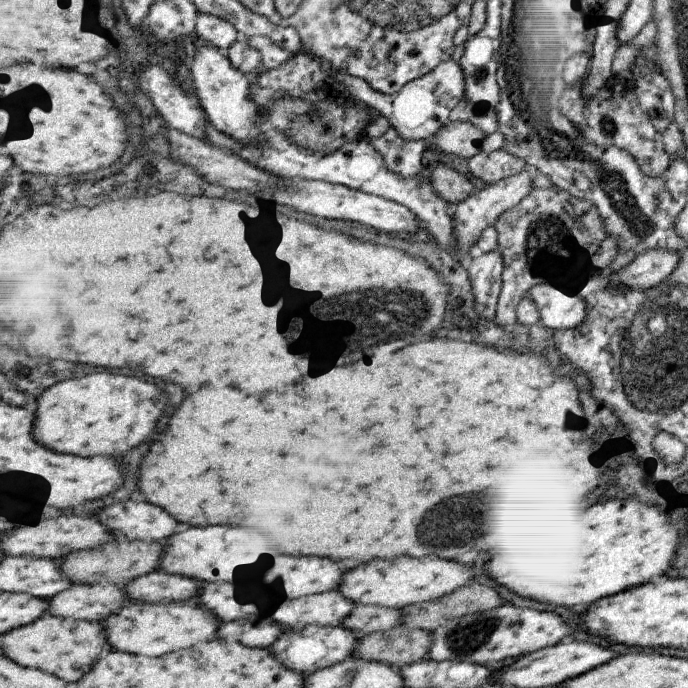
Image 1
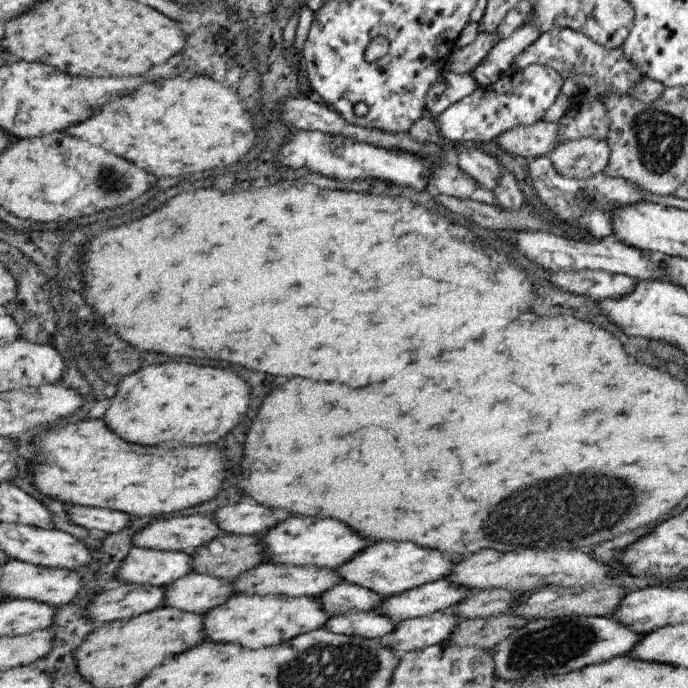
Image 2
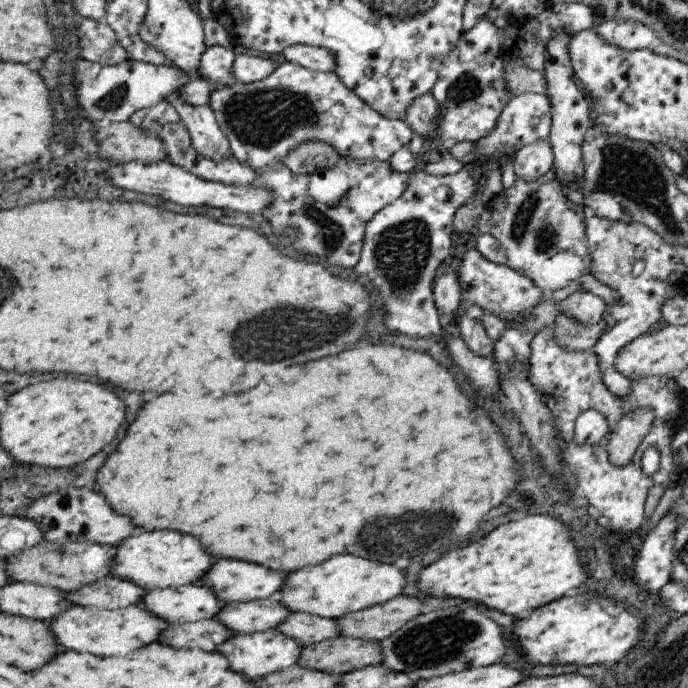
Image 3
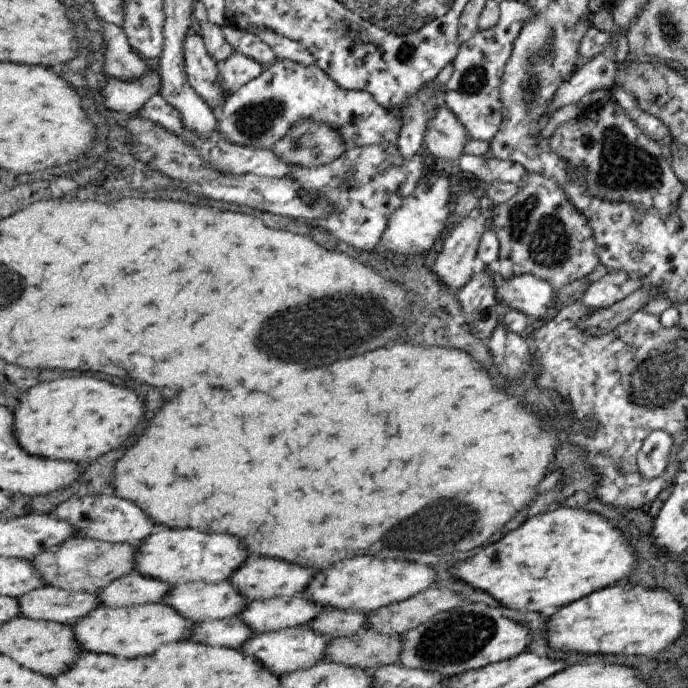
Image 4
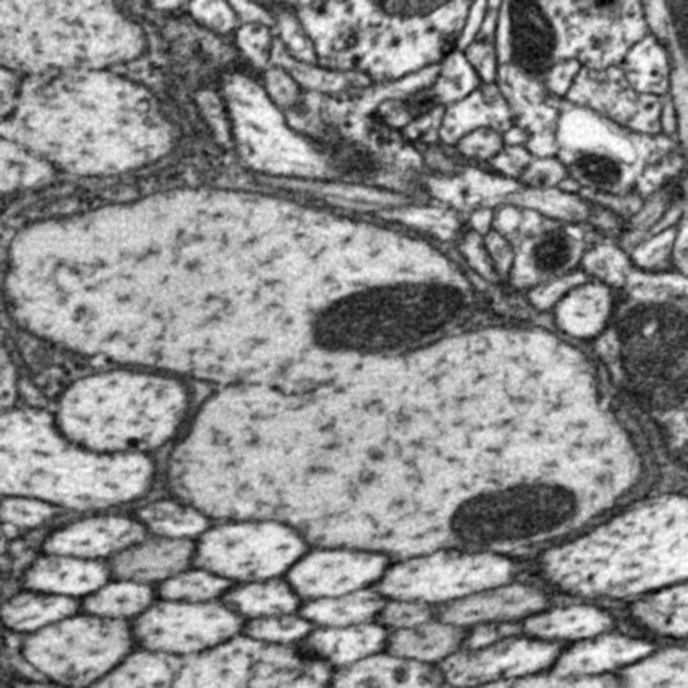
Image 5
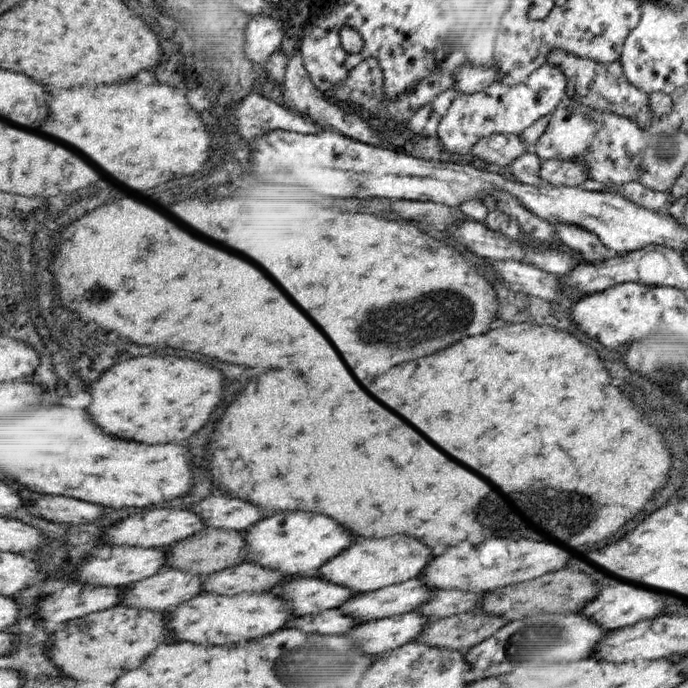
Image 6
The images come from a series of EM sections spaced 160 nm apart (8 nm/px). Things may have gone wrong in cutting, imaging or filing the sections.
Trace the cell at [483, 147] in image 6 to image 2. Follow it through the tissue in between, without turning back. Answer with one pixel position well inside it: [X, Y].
[540, 138]

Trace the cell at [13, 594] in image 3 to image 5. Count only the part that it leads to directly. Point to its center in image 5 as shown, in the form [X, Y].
[118, 600]

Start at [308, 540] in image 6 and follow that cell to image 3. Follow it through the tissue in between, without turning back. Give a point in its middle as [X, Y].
[154, 561]

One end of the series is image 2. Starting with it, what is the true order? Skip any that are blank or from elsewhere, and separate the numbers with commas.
2, 6, 5, 1, 4, 3

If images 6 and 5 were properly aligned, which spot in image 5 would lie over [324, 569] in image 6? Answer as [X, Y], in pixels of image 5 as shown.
[321, 573]

